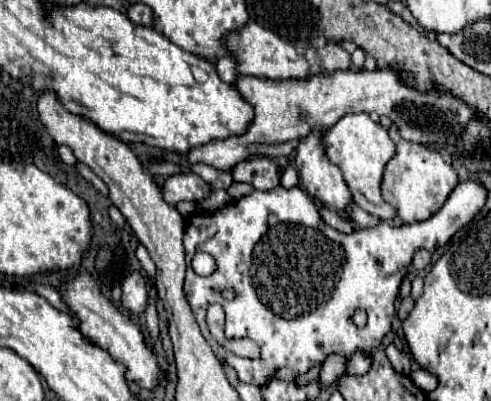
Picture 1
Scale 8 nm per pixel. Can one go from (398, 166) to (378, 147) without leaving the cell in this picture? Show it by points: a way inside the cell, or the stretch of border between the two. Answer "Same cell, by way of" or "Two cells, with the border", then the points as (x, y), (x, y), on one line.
Two cells, with the border (388, 130), (391, 139), (395, 142), (396, 153), (385, 167), (381, 191), (385, 201), (396, 209), (398, 221)

